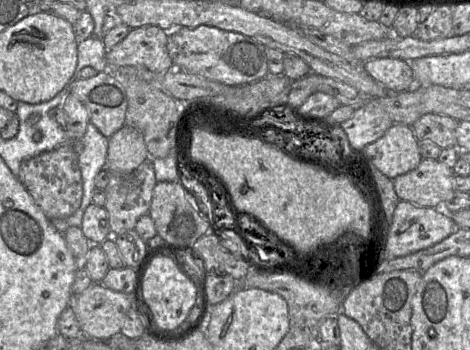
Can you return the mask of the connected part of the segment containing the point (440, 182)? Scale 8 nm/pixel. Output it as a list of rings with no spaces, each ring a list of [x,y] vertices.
[[[422,159],[413,170],[394,178],[393,185],[400,200],[419,207],[441,208],[453,195],[454,172],[435,159]]]

